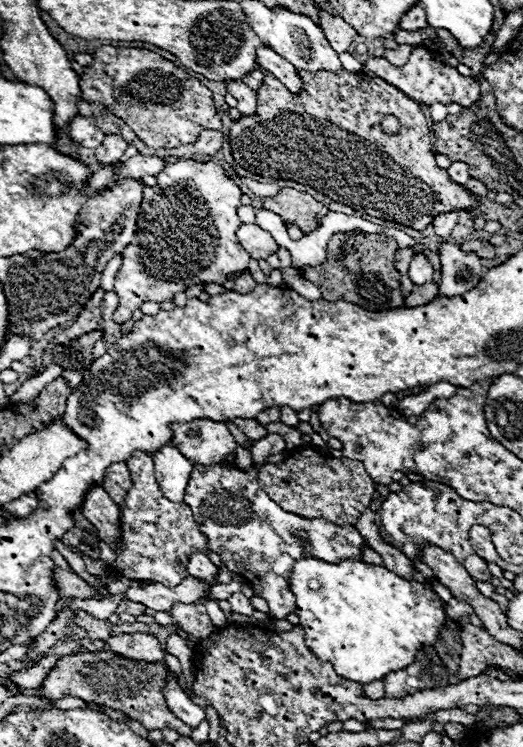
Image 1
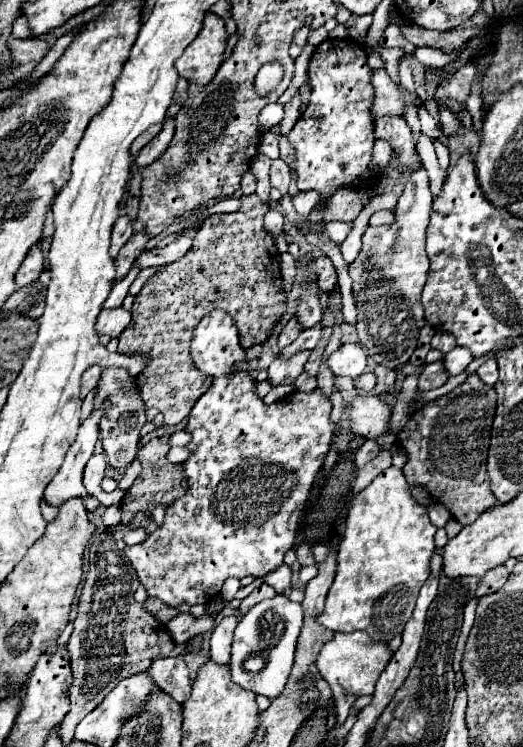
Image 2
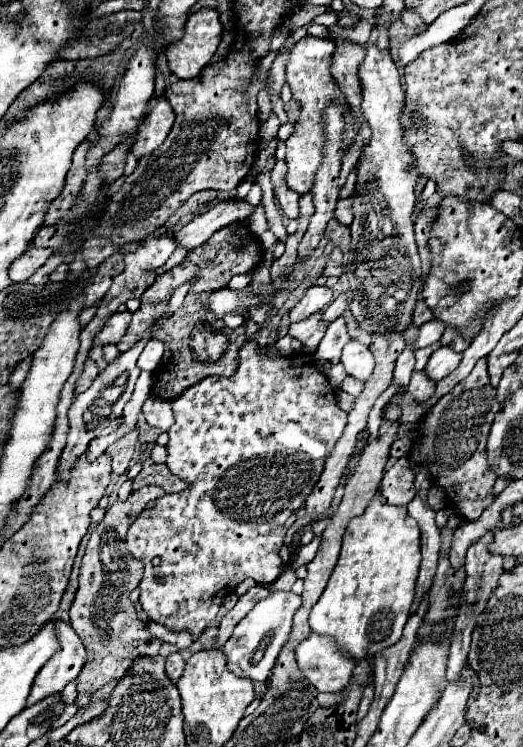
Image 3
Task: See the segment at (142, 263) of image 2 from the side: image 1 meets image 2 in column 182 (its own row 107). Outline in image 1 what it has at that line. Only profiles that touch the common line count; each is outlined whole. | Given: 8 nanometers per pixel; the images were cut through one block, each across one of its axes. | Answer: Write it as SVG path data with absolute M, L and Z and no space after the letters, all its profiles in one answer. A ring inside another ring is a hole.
M226 82L226 90L230 96L238 100L238 110L240 114L254 114L256 112L256 92L248 88L242 82Z

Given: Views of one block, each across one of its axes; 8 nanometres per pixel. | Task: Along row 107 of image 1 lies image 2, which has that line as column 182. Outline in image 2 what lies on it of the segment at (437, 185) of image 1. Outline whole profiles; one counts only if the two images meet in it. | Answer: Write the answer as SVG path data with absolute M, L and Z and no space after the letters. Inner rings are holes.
M252 194L242 198L240 210L206 218L186 256L156 272L138 292L132 306L132 322L118 338L118 352L146 352L152 358L136 378L148 420L162 412L164 426L182 422L194 402L210 388L212 376L196 370L190 358L192 328L202 316L216 308L226 310L238 326L240 344L250 348L264 342L284 314L288 296L282 290L280 254L262 224L266 210L268 204Z

